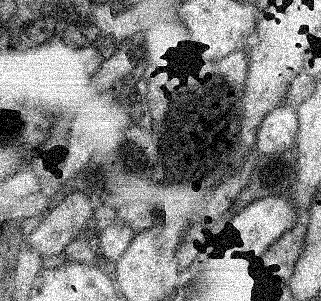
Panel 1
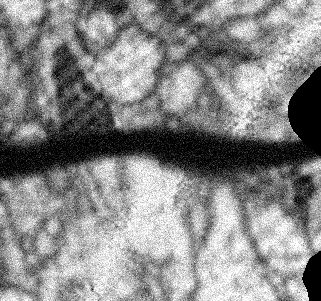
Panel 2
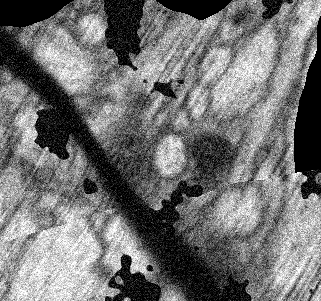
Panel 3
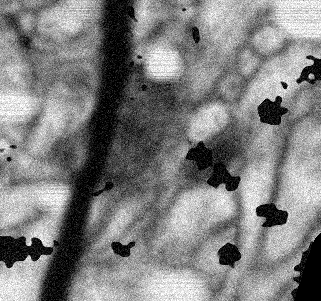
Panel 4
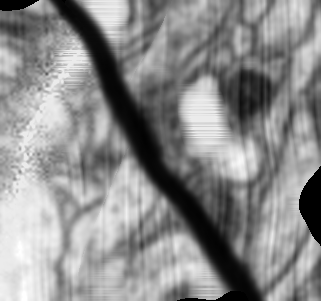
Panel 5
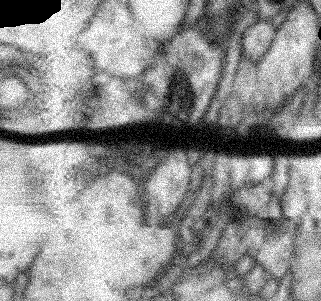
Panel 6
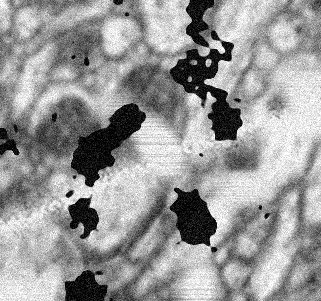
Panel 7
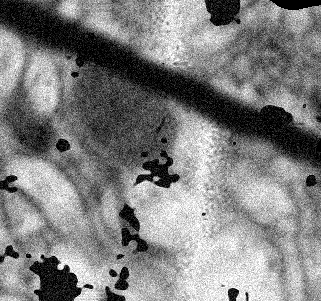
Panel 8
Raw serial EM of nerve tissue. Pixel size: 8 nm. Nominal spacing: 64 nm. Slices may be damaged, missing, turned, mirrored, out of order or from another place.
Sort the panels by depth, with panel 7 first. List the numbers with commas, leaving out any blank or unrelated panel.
7, 1, 8, 4, 2, 6, 3, 5

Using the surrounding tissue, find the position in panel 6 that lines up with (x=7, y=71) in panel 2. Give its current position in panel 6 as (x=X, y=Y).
(x=238, y=86)

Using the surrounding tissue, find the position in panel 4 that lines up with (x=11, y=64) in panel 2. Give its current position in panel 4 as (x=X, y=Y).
(x=233, y=63)

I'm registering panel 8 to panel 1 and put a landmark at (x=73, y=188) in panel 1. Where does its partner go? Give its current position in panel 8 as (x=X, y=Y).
(x=251, y=152)

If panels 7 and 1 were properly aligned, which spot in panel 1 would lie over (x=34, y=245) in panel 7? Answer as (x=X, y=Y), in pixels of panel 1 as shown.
(x=77, y=300)

